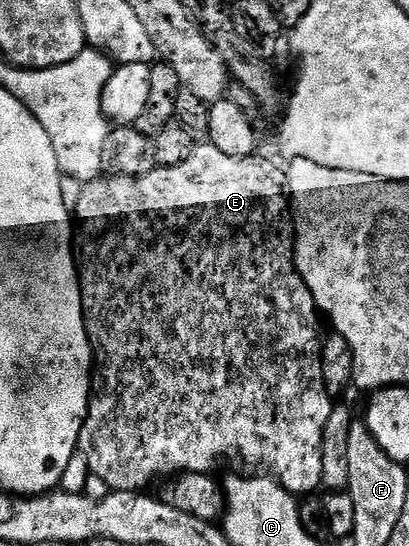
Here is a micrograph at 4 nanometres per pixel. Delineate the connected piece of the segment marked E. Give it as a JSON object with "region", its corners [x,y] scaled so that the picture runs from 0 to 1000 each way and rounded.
{"region":[[[511,258],[477,267],[469,288],[440,302],[418,306],[384,304],[374,313],[352,317],[342,324],[303,324],[301,321],[259,321],[227,328],[198,344],[191,357],[191,379],[186,372],[186,480],[191,485],[191,520],[200,531],[200,571],[210,590],[210,608],[220,619],[225,637],[225,685],[220,690],[220,740],[210,751],[210,764],[200,771],[196,800],[191,802],[191,824],[215,837],[220,868],[252,875],[269,890],[271,899],[345,899],[355,901],[374,888],[377,877],[403,879],[408,874],[433,874],[447,863],[469,866],[513,866],[526,859],[533,841],[553,841],[560,833],[584,833],[601,848],[643,848],[658,868],[680,879],[680,886],[707,899],[721,910],[758,907],[768,897],[787,892],[790,846],[785,844],[785,810],[792,808],[792,782],[802,773],[819,740],[807,734],[807,723],[797,718],[797,687],[787,681],[787,628],[778,623],[778,584],[782,571],[768,555],[763,537],[753,522],[743,522],[743,507],[733,507],[729,487],[719,476],[719,432],[724,429],[714,414],[714,374],[709,368],[709,341],[699,330],[699,315],[685,304],[677,306],[660,291],[638,291],[638,282],[623,280],[597,288],[562,288],[543,280]]]}

